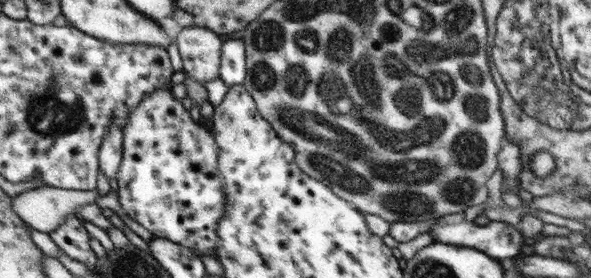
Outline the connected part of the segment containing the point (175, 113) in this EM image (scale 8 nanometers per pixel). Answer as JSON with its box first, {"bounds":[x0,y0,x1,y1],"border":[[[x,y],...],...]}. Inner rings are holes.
{"bounds":[118,86,226,256],"border":[[[168,86],[148,94],[130,109],[128,123],[121,128],[118,203],[124,215],[153,237],[187,247],[196,256],[212,256],[219,242],[219,219],[226,208],[218,168],[219,147],[209,120],[192,119],[192,111],[180,101]]]}

